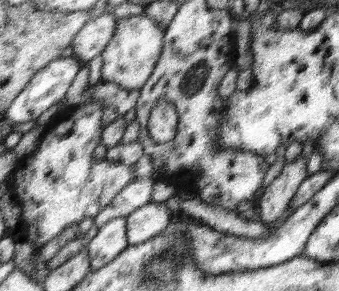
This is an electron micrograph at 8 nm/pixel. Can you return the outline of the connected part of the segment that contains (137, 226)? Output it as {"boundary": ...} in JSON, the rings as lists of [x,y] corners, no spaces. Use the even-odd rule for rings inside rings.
{"boundary":[[[148,203],[126,217],[128,245],[142,245],[170,225],[172,211],[164,203]]]}

